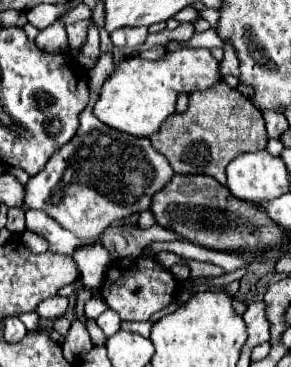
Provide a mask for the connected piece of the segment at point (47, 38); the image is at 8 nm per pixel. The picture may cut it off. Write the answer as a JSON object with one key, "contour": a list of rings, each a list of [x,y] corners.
{"contour":[[[55,21],[53,25],[41,29],[41,33],[35,39],[35,45],[39,49],[45,49],[47,53],[63,53],[63,51],[69,51],[65,27],[59,21]]]}

